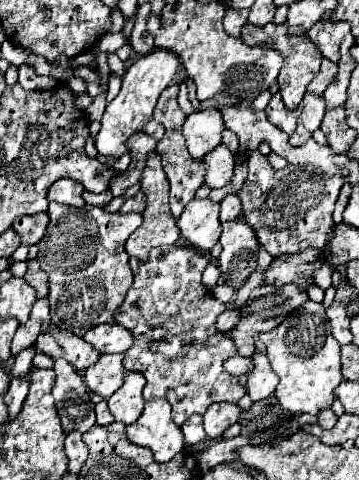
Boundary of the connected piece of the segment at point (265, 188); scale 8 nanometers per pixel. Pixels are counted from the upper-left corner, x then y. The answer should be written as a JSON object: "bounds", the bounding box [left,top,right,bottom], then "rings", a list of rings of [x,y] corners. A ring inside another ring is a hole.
{"bounds":[237,150,343,256],"rings":[[[259,150],[249,154],[247,166],[249,174],[237,196],[243,206],[241,216],[255,230],[259,244],[271,256],[297,256],[305,242],[315,250],[325,250],[333,238],[335,224],[331,220],[331,210],[335,208],[343,178],[327,178],[327,174],[311,166],[289,166],[289,170],[275,170]]]}

